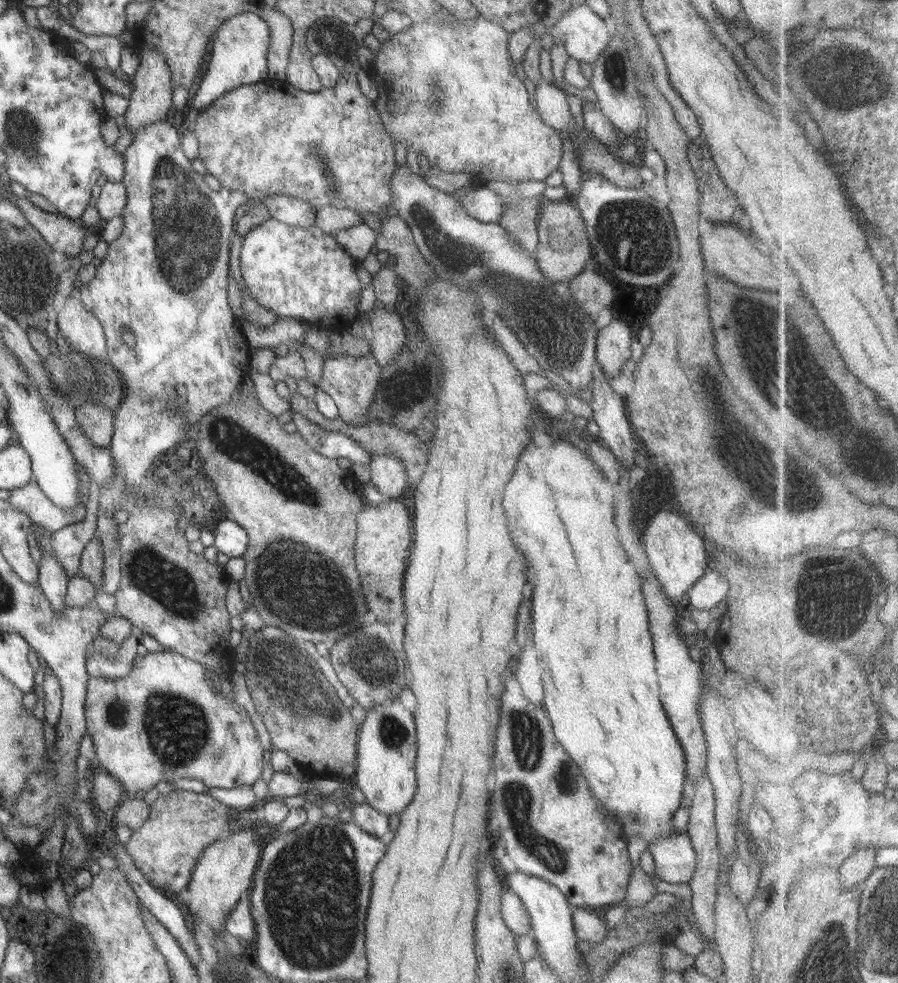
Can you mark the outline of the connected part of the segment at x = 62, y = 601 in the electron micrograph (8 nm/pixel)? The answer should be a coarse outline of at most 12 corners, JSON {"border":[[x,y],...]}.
{"border":[[42,555],[38,584],[57,613],[67,604],[66,570]]}

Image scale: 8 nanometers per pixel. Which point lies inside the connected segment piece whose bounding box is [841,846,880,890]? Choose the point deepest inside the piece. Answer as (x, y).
(859, 868)

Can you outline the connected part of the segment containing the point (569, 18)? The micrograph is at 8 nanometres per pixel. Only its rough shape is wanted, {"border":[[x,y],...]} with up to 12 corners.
{"border":[[585,3],[545,35],[580,64],[595,64],[612,41],[609,22]]}

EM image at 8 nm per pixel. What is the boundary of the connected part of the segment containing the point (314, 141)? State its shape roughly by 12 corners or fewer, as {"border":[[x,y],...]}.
{"border":[[357,77],[199,110],[222,187],[391,218],[394,143]]}

